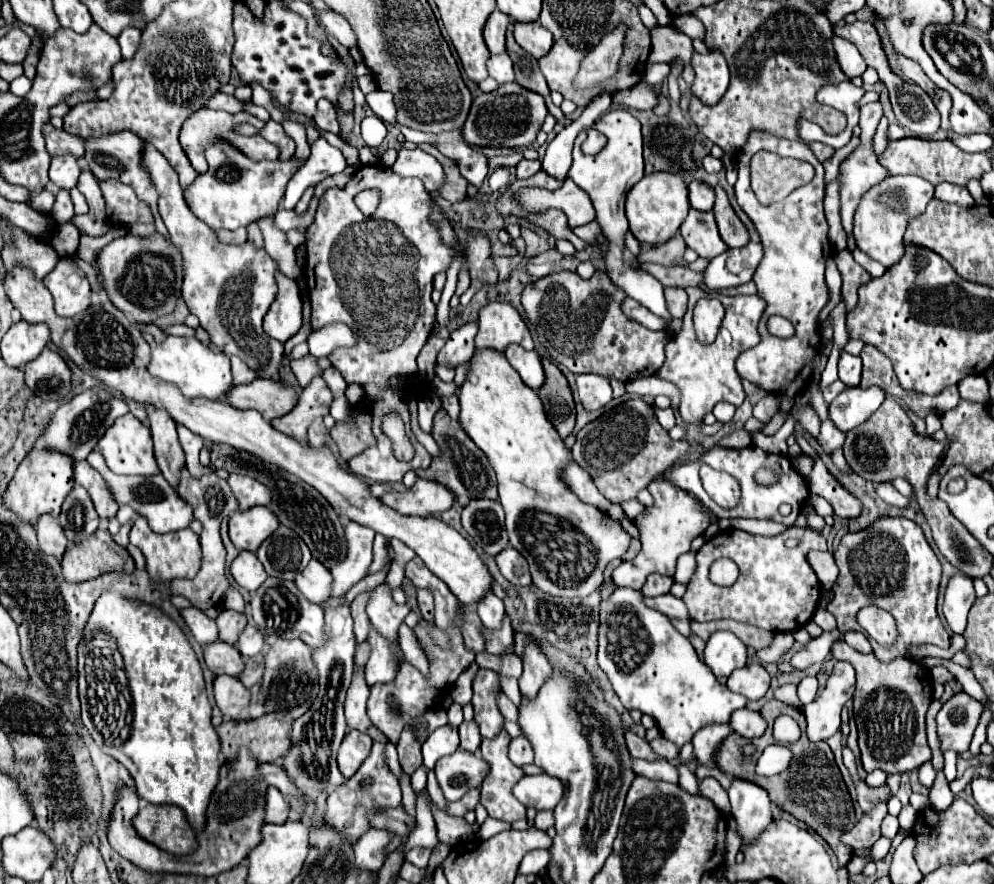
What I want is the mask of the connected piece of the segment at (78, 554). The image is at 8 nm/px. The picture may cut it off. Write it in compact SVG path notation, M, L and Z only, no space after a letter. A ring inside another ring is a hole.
M98 529L84 541L74 543L62 557L66 581L88 581L108 571L134 571L134 559L124 547L114 543L108 529Z

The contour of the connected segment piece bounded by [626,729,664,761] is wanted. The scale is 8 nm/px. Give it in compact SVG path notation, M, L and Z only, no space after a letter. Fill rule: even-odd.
M626 729L626 743L628 743L628 749L632 753L634 759L646 759L646 761L660 761L664 757L660 757L658 753L652 751L650 743L638 735L634 735L630 729Z

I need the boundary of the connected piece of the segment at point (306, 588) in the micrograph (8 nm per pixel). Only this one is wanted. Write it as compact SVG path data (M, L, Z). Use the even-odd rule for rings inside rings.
M312 559L308 563L308 567L296 577L296 585L304 593L306 599L316 601L316 603L324 603L326 599L330 599L332 573L320 561Z

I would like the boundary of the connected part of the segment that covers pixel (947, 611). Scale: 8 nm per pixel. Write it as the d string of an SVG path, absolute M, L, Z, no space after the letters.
M954 575L946 587L944 597L944 617L954 633L962 633L966 629L966 615L976 599L972 579L966 575Z

